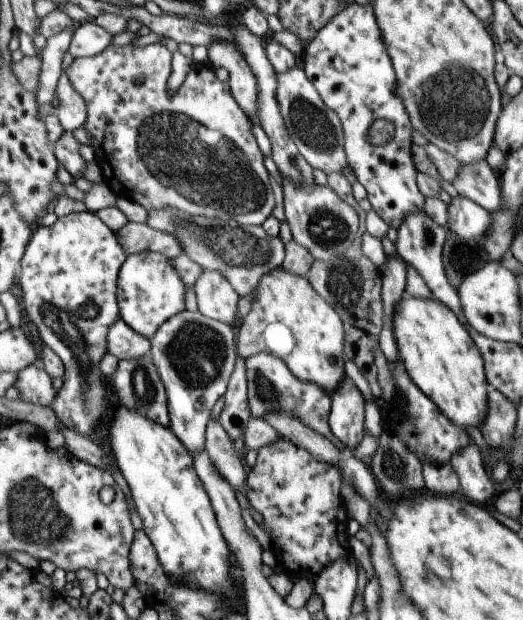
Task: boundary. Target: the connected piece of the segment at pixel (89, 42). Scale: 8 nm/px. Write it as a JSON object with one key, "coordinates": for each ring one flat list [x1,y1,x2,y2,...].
{"coordinates":[[85,20,75,24,67,52,73,57,94,56,111,44,111,36,93,20]]}

